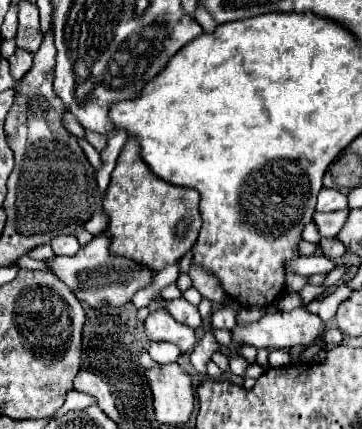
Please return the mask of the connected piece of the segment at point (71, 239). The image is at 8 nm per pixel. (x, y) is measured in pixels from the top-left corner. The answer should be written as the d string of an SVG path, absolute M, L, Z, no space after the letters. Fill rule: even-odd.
M59 236L57 240L51 242L51 248L57 256L73 256L81 246L75 236Z

